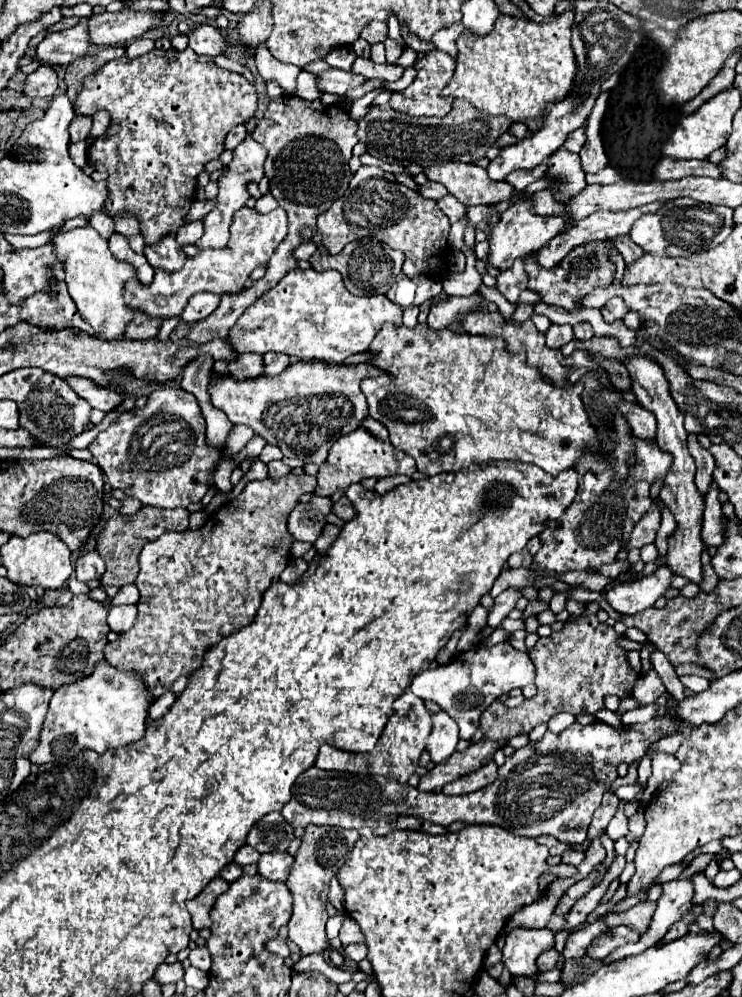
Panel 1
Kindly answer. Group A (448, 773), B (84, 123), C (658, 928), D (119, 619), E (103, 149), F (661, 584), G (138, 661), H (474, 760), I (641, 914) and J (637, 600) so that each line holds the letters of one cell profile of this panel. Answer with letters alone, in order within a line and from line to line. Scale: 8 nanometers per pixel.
A H
B
C
D
E
F J
G
I

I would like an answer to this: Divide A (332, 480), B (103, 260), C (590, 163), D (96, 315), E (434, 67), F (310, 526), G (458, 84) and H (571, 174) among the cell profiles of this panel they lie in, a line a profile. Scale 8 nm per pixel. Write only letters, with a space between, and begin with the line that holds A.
A
B D
C
E
F
G
H

